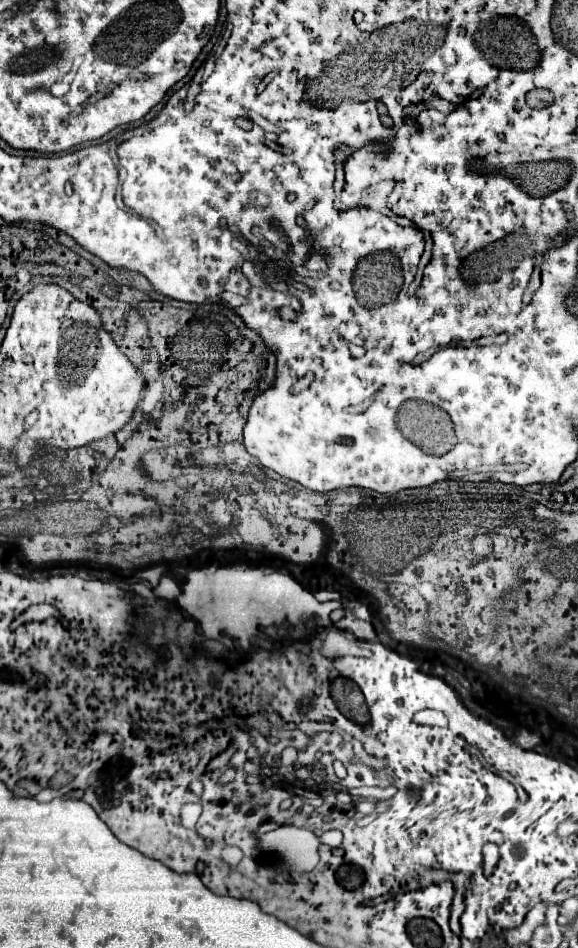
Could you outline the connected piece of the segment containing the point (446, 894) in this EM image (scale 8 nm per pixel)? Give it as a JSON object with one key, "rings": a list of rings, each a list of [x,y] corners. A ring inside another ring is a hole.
{"rings":[[[440,881],[440,883],[428,885],[426,889],[428,889],[428,895],[418,895],[418,905],[416,907],[420,907],[420,903],[422,903],[422,907],[428,907],[428,909],[432,905],[438,905],[438,907],[448,905],[446,909],[442,907],[442,915],[440,913],[432,915],[432,919],[438,919],[438,917],[444,919],[446,915],[450,919],[450,905],[452,905],[452,897],[454,897],[454,885],[450,881]]]}

